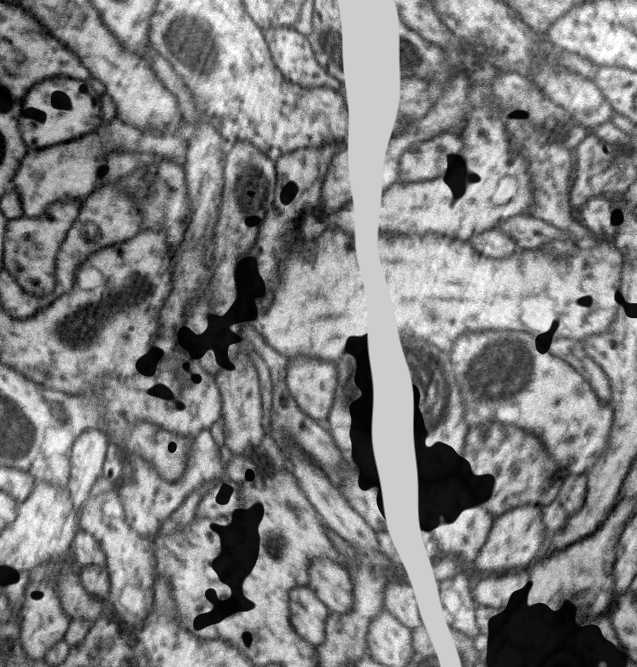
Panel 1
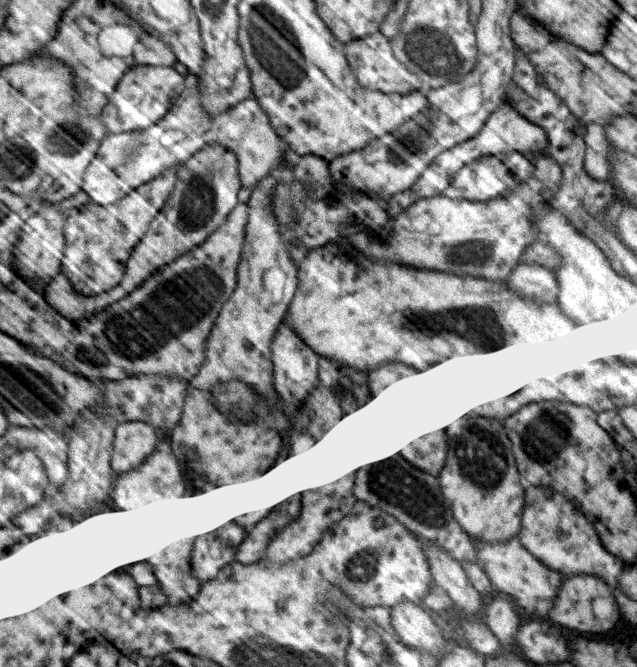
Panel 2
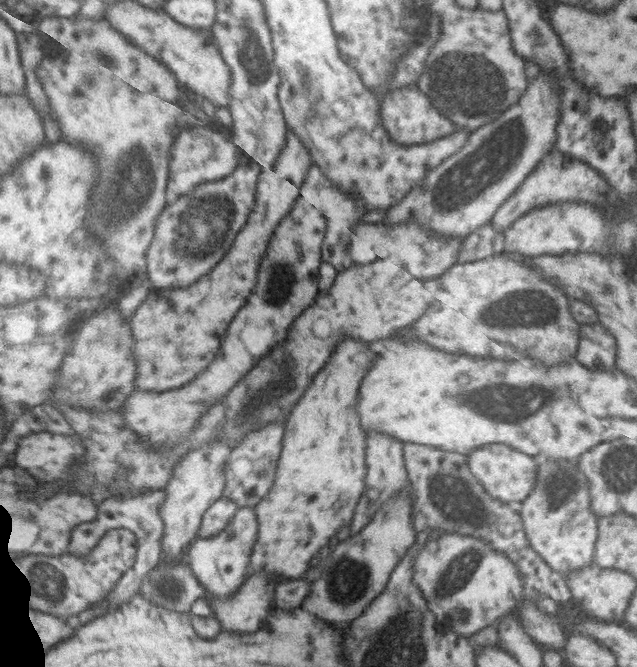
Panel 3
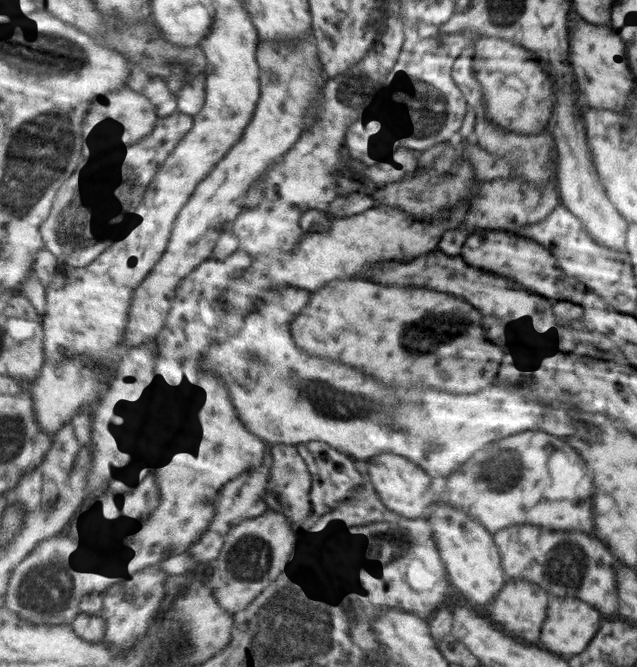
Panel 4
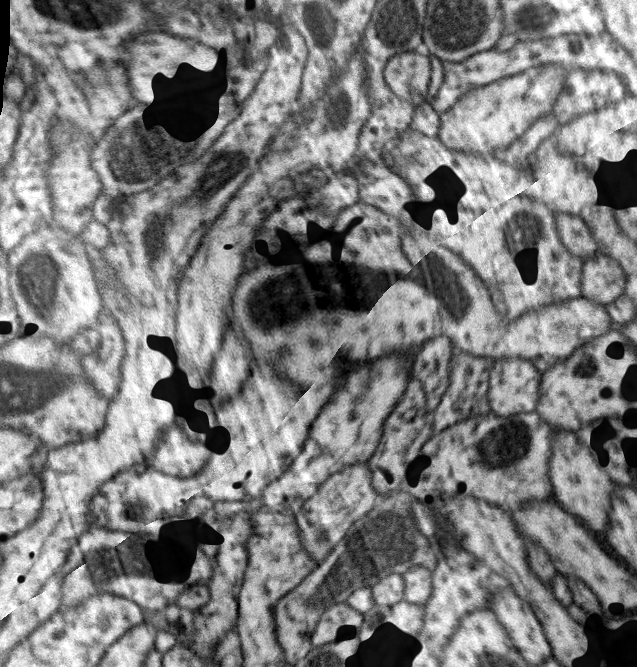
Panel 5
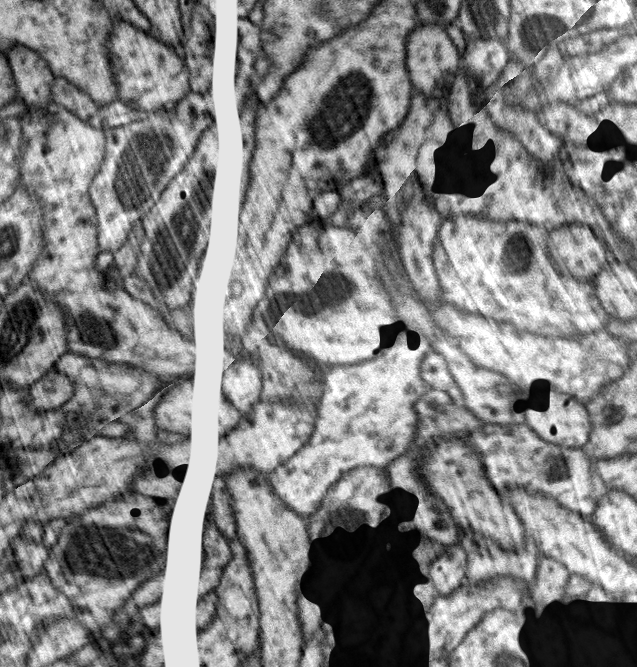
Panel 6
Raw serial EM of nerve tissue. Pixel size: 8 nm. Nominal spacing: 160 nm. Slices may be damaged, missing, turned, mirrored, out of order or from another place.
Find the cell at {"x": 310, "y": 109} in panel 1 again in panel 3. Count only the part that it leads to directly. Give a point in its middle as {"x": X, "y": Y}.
{"x": 321, "y": 99}

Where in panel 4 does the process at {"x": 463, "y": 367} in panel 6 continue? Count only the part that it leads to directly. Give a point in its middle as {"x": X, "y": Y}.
{"x": 299, "y": 620}

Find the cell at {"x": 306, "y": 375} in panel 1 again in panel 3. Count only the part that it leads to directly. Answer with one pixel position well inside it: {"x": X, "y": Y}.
{"x": 509, "y": 476}

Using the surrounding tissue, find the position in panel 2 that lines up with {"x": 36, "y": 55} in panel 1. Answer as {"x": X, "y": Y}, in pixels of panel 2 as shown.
{"x": 137, "y": 42}

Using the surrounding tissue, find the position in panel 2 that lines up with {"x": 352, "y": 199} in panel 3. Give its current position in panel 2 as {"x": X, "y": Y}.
{"x": 310, "y": 139}

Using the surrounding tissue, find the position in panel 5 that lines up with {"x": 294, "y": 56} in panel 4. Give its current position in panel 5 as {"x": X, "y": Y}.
{"x": 333, "y": 3}

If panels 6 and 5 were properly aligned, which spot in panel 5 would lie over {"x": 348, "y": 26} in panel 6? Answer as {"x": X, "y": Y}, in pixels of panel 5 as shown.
{"x": 336, "y": 40}

